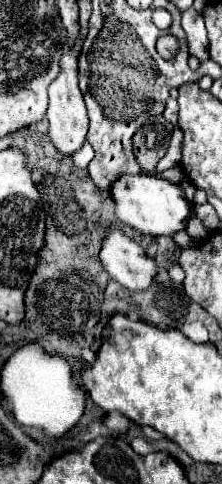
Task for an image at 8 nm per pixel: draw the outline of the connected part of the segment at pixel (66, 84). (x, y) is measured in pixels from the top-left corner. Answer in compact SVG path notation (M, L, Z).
M76 40L72 50L66 50L62 60L60 60L60 74L58 78L48 86L48 94L50 94L50 106L46 112L48 118L48 136L54 144L54 148L64 154L64 156L74 156L86 142L86 134L88 134L88 116L86 116L86 106L84 106L84 98L80 94L78 88L78 54L80 54L80 46L82 42Z

